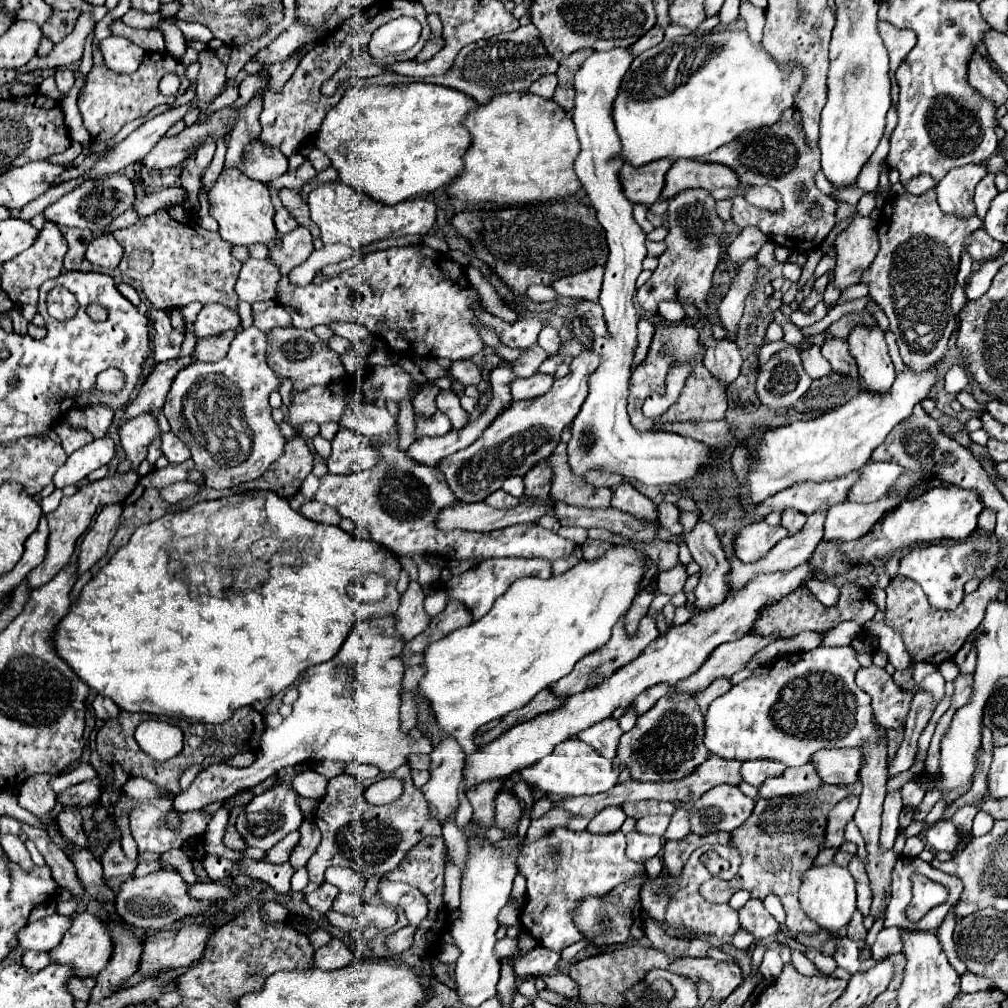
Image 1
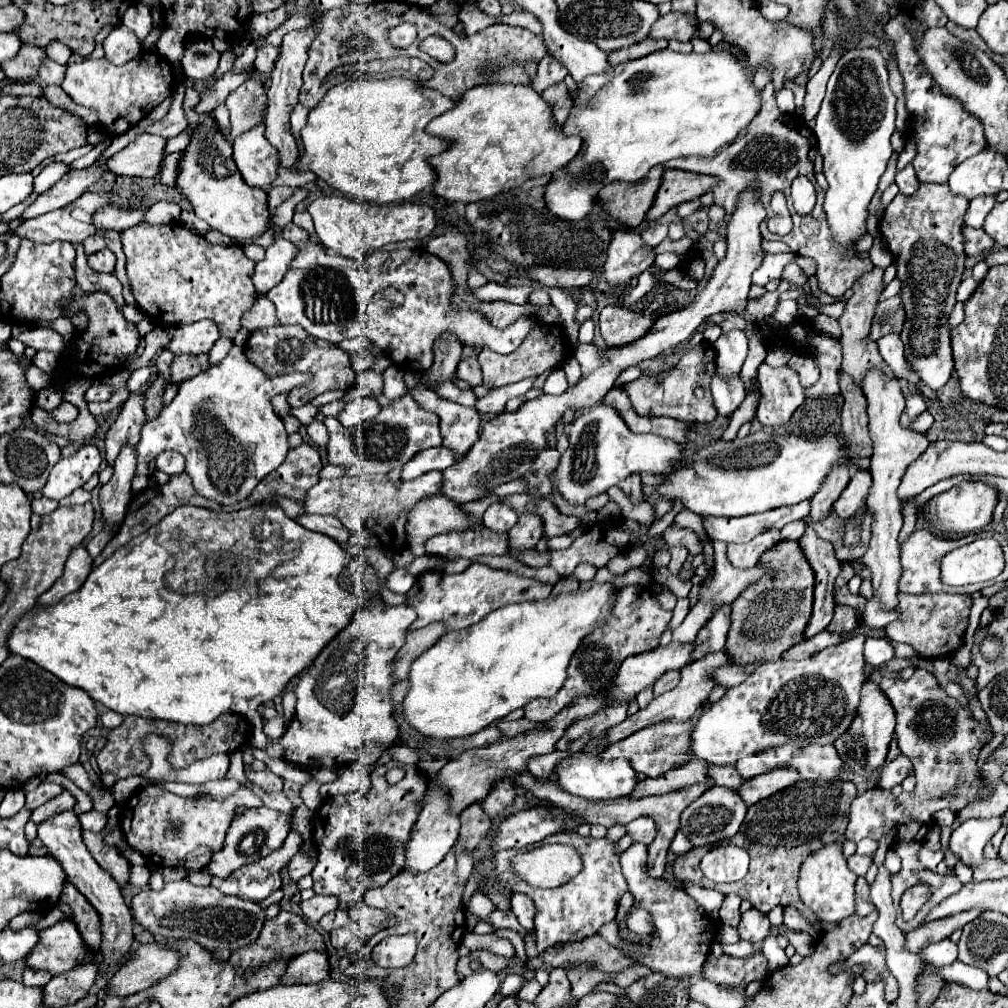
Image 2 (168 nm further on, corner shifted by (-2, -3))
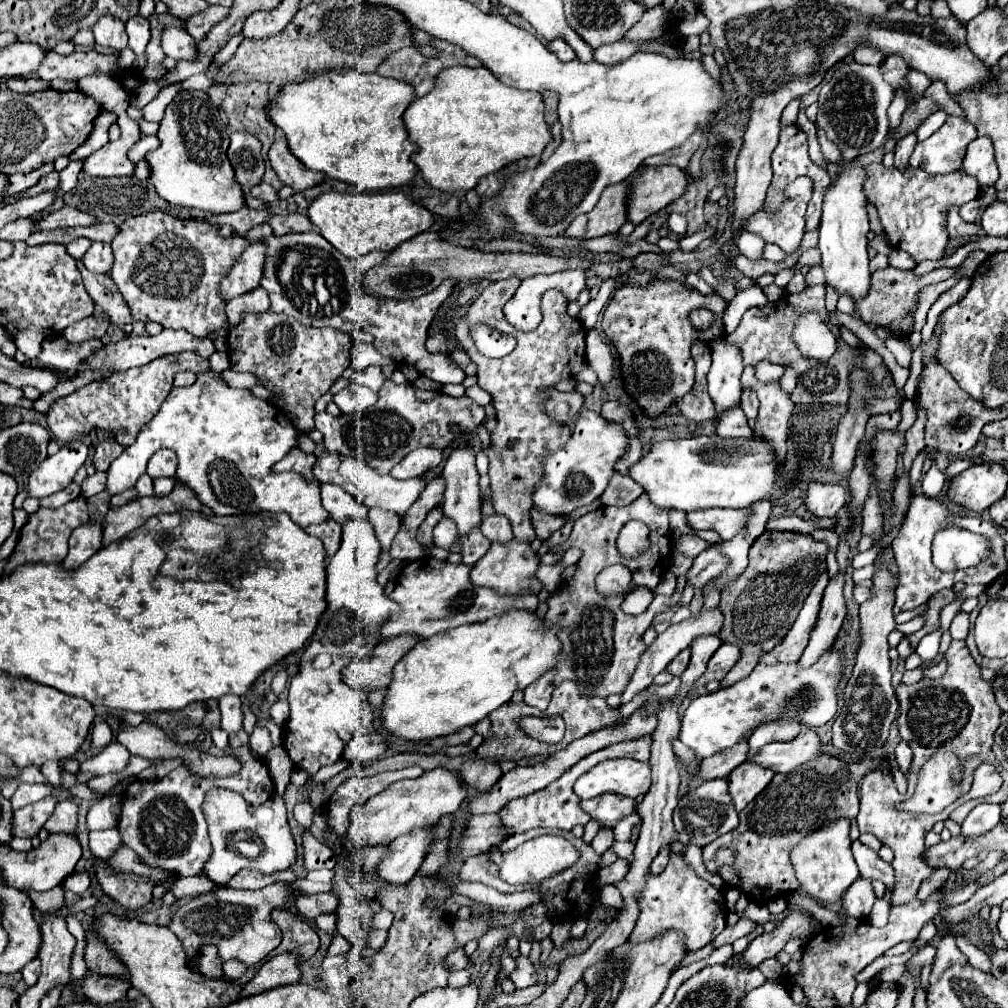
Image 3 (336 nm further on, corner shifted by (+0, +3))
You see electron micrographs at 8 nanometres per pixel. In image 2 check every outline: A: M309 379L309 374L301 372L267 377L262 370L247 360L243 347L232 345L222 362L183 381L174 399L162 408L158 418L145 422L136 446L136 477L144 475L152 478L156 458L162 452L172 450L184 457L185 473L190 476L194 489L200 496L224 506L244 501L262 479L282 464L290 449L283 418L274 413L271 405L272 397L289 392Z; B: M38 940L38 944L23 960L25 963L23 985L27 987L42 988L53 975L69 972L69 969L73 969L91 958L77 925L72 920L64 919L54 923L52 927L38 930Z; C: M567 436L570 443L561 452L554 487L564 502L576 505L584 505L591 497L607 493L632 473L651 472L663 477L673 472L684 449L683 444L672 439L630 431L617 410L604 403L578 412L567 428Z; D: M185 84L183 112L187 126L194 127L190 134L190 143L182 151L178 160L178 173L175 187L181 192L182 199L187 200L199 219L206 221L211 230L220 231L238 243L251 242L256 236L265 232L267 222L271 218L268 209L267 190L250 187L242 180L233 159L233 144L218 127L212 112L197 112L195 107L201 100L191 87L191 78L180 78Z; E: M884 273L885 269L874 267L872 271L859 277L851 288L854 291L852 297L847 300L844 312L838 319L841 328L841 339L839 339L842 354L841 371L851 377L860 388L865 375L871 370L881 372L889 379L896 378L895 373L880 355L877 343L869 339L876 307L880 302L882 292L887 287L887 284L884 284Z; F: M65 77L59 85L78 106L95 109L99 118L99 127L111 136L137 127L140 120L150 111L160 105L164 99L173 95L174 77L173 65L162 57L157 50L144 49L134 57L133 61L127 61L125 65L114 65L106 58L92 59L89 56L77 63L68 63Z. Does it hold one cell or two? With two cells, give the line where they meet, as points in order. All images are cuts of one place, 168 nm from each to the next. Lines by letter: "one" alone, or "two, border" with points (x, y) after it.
A: one
B: two, border (25, 968), (47, 970), (52, 975)
C: one
D: one
E: one
F: one

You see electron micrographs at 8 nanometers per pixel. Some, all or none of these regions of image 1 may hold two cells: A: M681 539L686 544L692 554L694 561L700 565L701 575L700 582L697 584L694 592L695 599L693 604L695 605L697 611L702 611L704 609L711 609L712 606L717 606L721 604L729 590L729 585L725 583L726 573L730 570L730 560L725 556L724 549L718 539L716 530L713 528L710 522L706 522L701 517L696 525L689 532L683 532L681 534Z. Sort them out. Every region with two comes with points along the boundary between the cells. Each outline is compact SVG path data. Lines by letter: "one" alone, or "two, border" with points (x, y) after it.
A: one

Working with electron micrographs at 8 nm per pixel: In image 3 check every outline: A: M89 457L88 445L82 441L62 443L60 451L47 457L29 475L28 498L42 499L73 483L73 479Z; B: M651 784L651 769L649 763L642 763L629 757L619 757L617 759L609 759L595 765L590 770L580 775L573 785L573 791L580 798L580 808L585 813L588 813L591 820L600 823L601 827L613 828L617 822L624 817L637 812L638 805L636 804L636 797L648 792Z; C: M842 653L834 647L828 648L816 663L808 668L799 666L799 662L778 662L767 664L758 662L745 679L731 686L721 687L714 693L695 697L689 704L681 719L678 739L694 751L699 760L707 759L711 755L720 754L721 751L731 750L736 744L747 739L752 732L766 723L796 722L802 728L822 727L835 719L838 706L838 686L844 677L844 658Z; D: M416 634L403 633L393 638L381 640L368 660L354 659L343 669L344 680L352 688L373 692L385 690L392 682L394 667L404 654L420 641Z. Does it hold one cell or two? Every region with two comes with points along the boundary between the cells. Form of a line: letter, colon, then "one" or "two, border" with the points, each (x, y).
A: one
B: two, border (634, 799), (623, 794), (605, 793), (580, 800)
C: one
D: one

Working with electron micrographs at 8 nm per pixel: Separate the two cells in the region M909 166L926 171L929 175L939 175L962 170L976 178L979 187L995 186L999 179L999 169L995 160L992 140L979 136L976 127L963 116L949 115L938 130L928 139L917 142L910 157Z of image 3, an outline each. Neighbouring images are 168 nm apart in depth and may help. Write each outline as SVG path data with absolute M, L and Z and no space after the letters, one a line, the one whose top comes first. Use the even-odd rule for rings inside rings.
M949 115L928 139L917 142L909 166L929 175L961 170L968 144L978 138L976 127L963 116Z
M978 136L968 144L961 164L961 170L966 175L976 178L979 187L995 186L999 179L999 169L995 160L992 140Z

